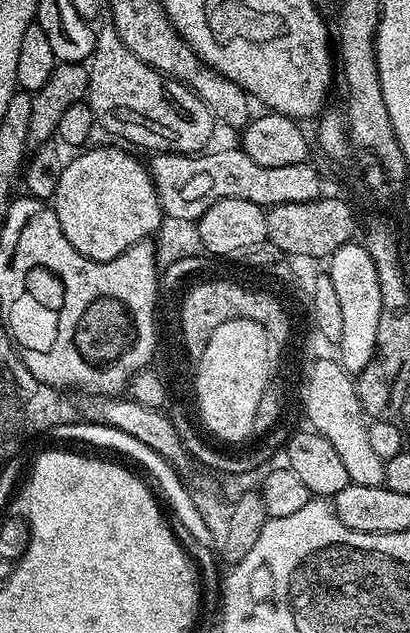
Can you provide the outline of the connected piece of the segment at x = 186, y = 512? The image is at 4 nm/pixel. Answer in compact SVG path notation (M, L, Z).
M89 421L86 422L78 422L76 424L61 422L49 430L49 437L52 436L53 441L59 442L61 439L65 439L66 436L69 436L70 438L80 436L80 440L88 438L88 440L92 440L92 442L98 442L99 446L106 444L106 446L120 448L120 450L130 452L132 456L140 458L140 460L146 464L144 472L152 470L152 472L156 474L154 478L160 480L160 484L164 486L164 490L168 492L168 496L170 496L170 498L172 498L172 502L174 502L174 512L176 513L179 527L191 531L194 544L200 548L198 556L202 558L202 564L204 564L204 578L206 578L206 588L208 588L208 590L206 590L206 606L212 610L212 608L214 608L214 590L212 590L212 588L216 586L216 576L214 576L214 566L212 566L212 562L210 562L210 558L208 558L208 552L204 550L204 548L210 546L210 528L207 525L205 513L197 508L194 500L191 499L187 483L181 479L179 472L176 471L175 465L171 461L168 461L158 455L156 451L151 450L151 448L146 446L145 443L138 441L133 435L126 434L125 431L120 431L114 427L108 427L105 424L98 424Z

